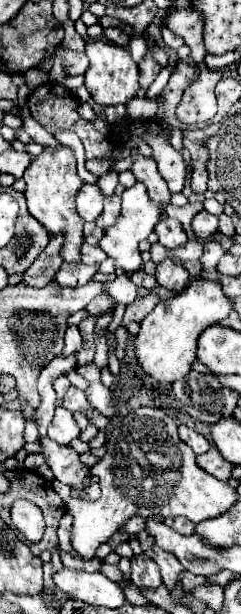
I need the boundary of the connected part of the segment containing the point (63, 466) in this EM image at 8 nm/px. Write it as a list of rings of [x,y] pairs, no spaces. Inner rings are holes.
[[[41,437],[41,455],[45,457],[45,463],[51,467],[57,481],[75,487],[85,483],[85,477],[89,469],[79,461],[79,455],[65,445],[55,445],[49,437]]]

